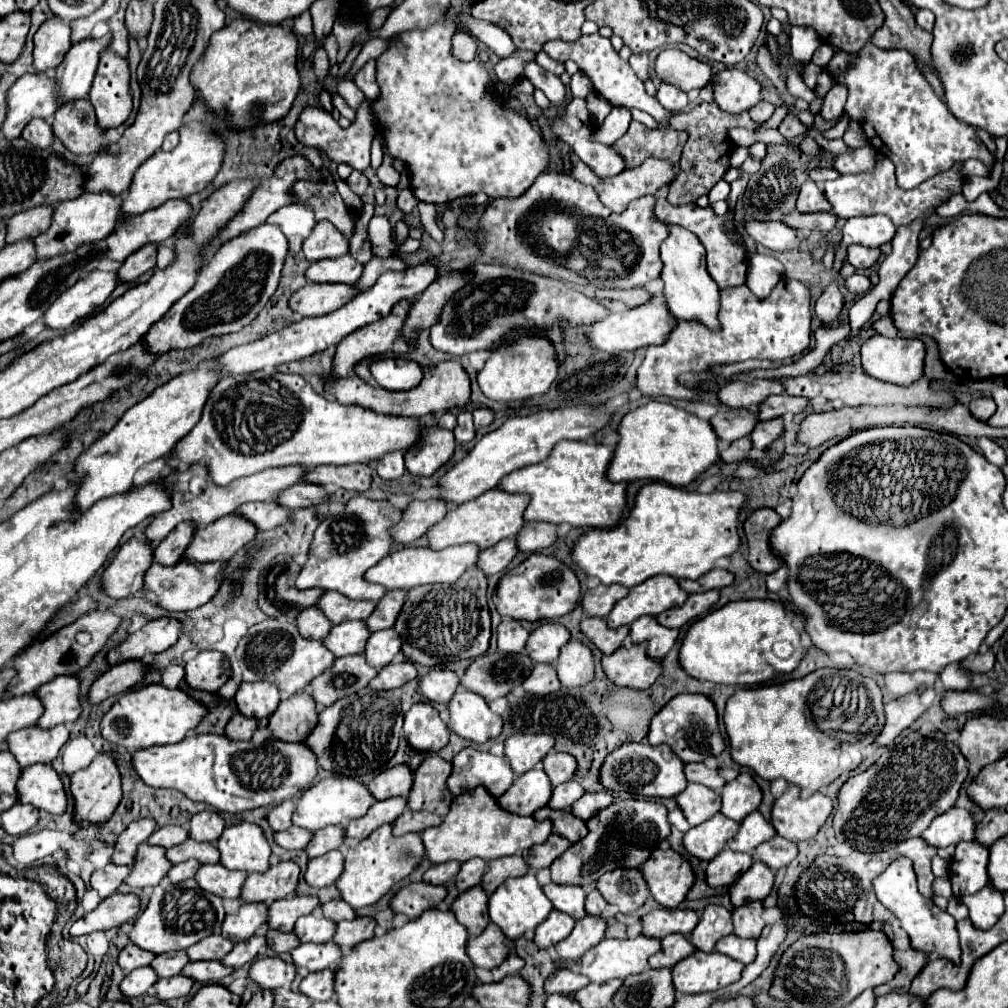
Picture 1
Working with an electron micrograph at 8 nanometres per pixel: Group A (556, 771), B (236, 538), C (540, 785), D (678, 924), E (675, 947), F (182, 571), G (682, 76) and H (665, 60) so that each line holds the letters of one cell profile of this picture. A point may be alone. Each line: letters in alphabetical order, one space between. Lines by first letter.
A
B
C
D
E
F
G H

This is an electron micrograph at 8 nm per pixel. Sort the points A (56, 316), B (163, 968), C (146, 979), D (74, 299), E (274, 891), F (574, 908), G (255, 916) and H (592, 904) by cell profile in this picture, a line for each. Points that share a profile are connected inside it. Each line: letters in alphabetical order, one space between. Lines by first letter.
A D
B
C
E
F
G
H

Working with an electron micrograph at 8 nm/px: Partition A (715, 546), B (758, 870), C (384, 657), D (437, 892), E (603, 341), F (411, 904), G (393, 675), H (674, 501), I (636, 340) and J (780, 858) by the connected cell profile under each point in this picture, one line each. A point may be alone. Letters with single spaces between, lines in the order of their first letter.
A H
B
C
D F
E I
G
J

